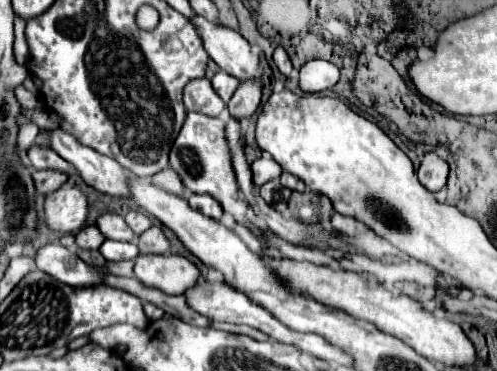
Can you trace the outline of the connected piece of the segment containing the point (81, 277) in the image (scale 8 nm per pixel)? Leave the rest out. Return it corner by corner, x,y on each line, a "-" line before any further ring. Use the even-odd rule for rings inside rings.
61,243
43,245
35,255
35,263
41,271
73,287
101,283
101,273
105,273
105,269
91,269
91,265
85,265
73,249

